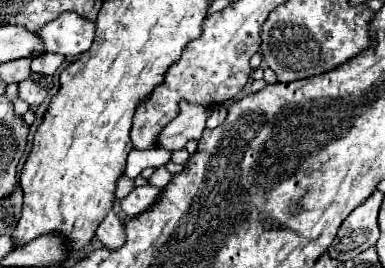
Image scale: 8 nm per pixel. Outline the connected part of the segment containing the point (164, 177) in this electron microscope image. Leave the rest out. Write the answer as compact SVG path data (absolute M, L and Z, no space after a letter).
M160 167L160 169L156 169L156 173L148 179L148 183L150 183L150 185L156 185L156 187L160 187L160 189L164 189L164 187L170 183L170 179L172 179L172 173L168 173L166 167Z

